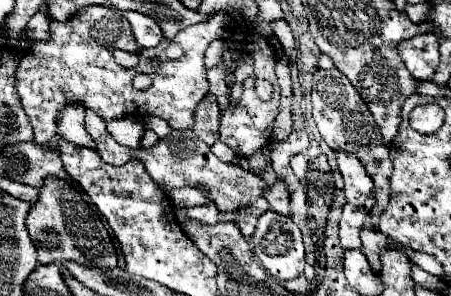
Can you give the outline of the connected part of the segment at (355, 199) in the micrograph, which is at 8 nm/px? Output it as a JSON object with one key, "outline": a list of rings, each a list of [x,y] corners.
{"outline":[[[334,150],[338,170],[344,178],[344,196],[346,202],[352,202],[356,206],[362,206],[368,196],[374,194],[374,182],[366,174],[364,166],[354,154],[348,154],[344,150]]]}

